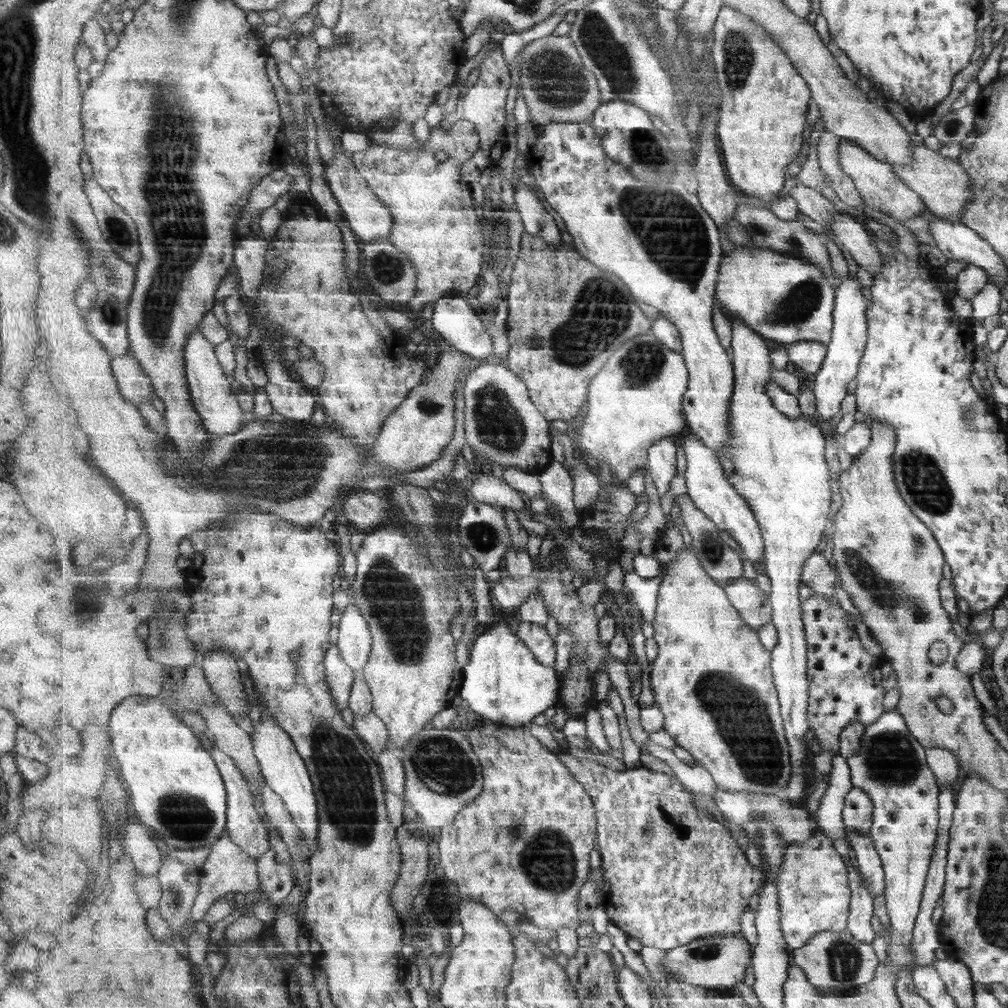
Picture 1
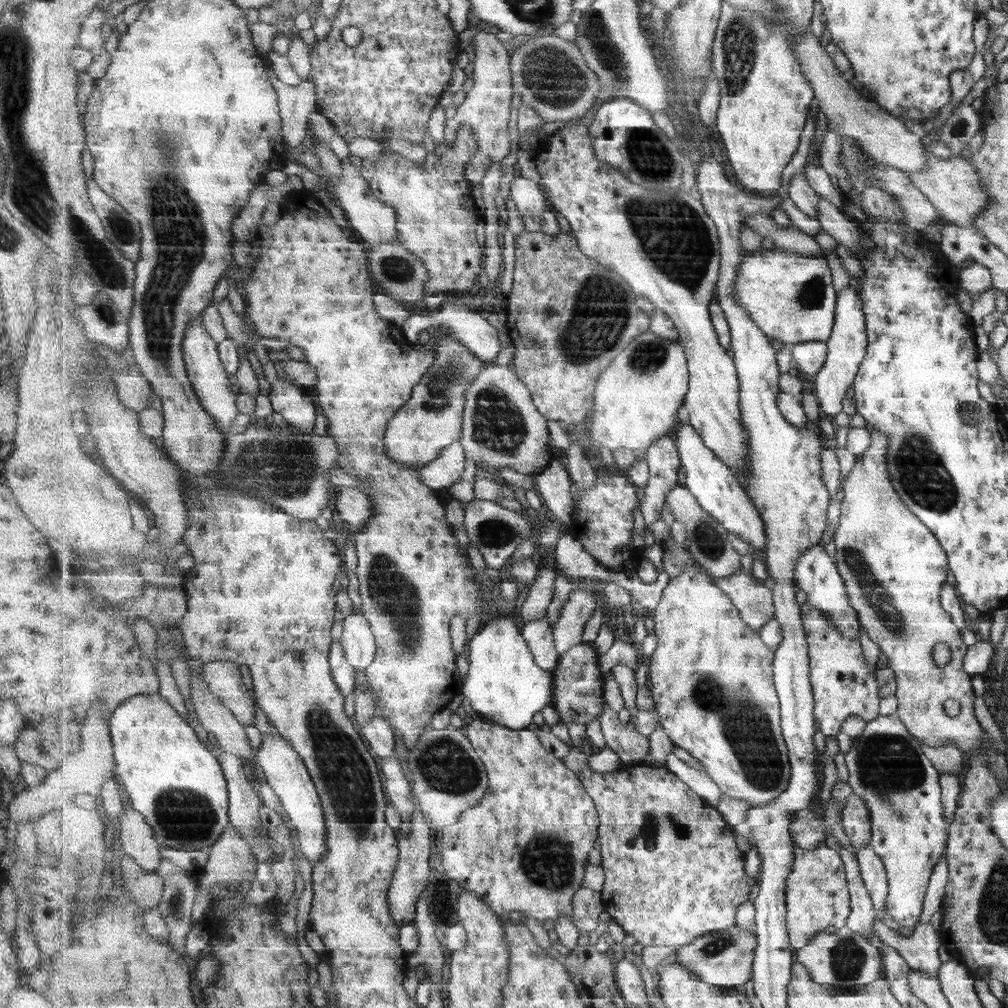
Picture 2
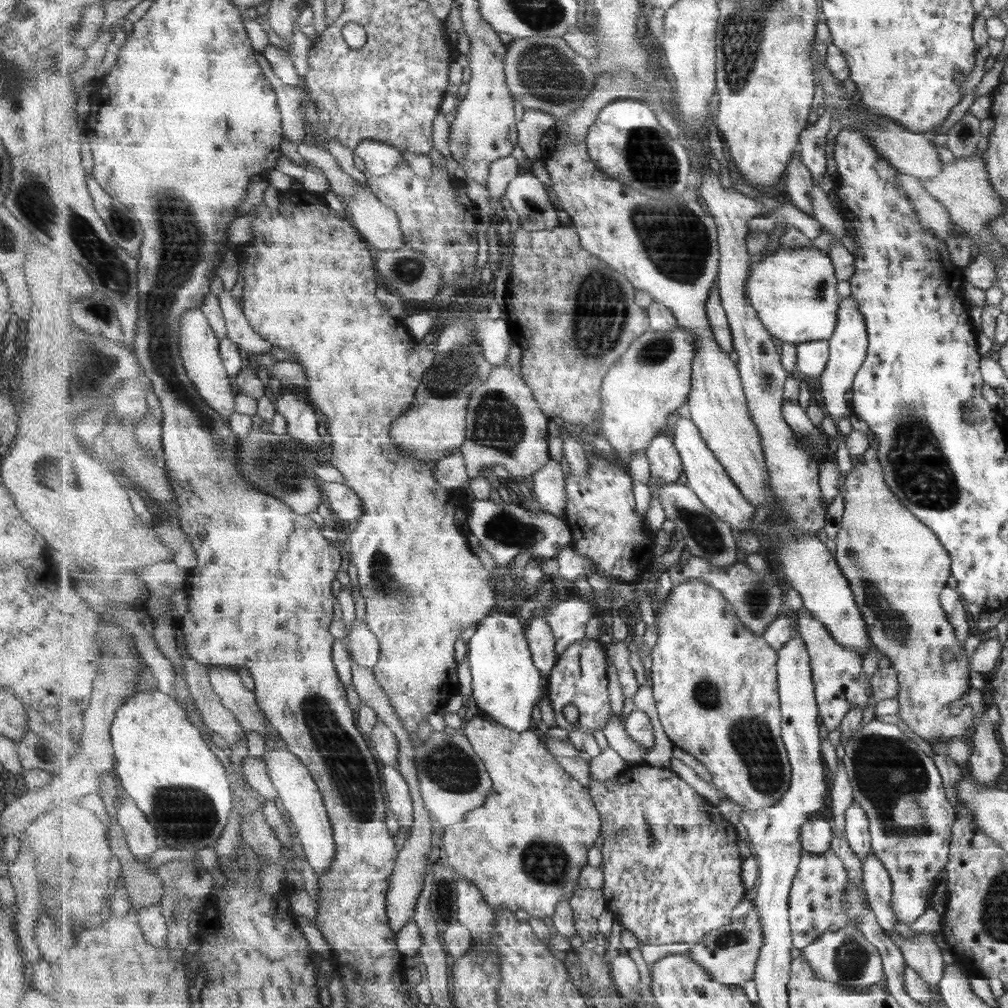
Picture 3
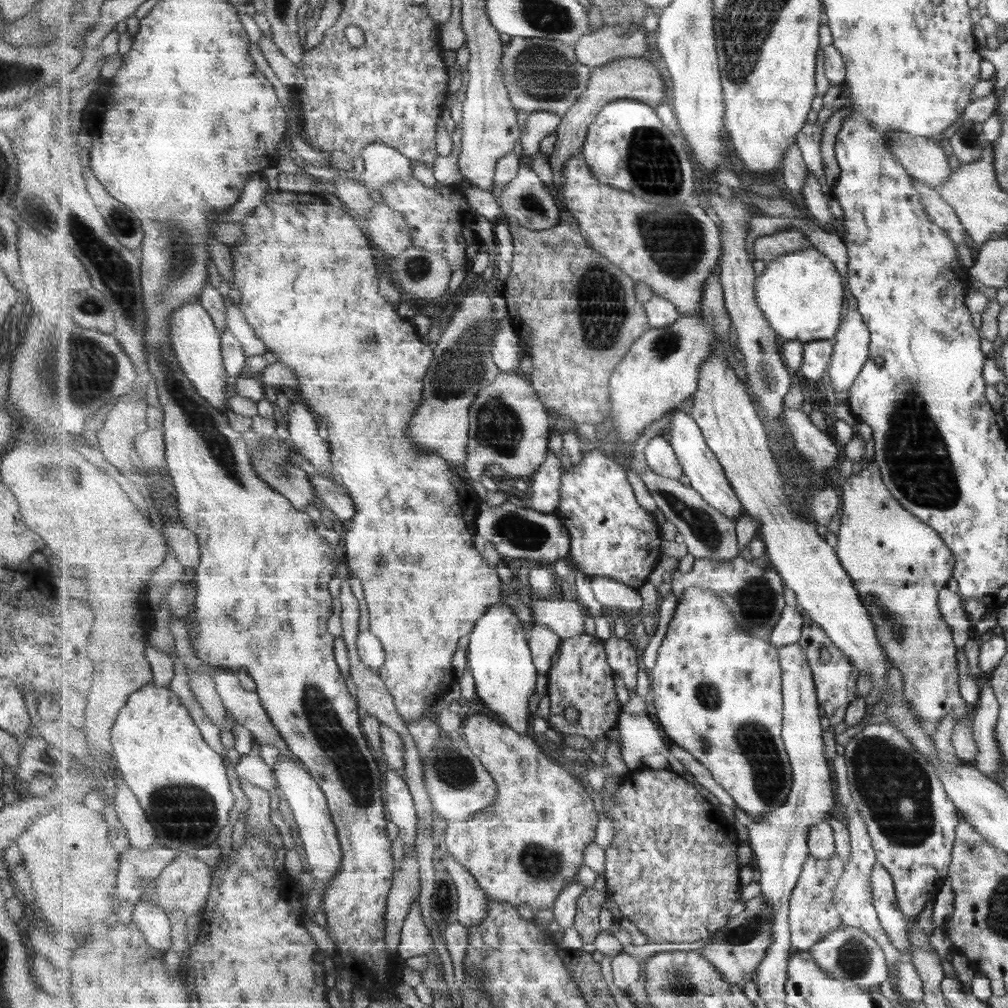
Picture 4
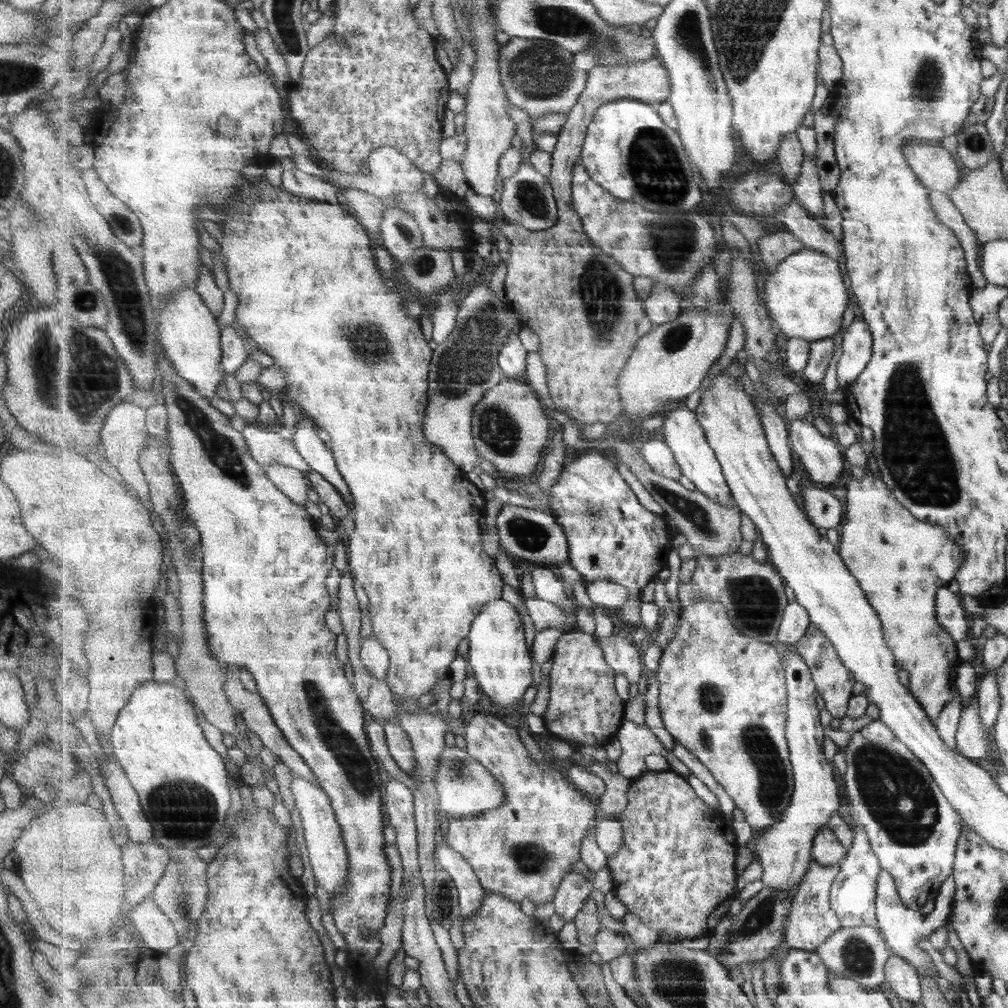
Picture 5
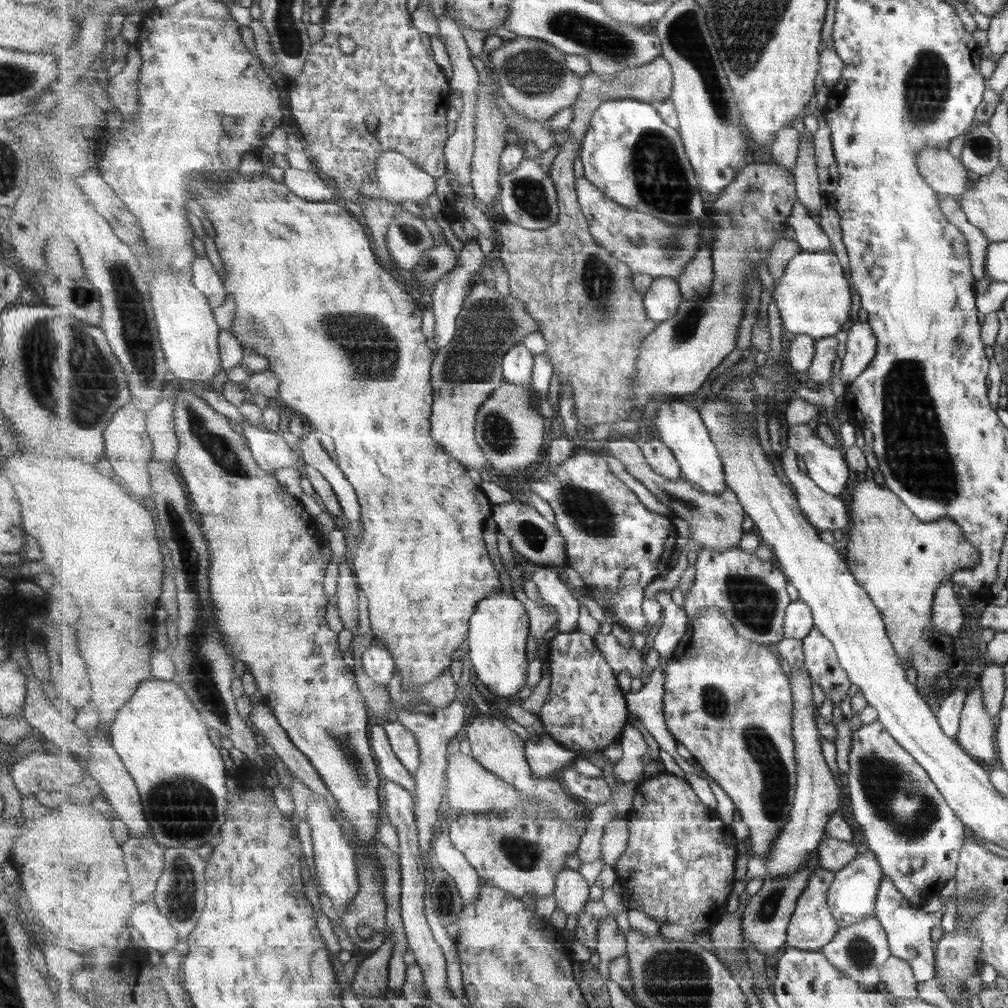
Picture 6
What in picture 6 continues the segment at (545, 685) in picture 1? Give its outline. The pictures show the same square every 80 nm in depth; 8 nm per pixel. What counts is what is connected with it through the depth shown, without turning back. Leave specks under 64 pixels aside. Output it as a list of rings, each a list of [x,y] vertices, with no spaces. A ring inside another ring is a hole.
[[[505,590],[492,592],[489,596],[486,596],[483,600],[480,600],[477,603],[476,611],[473,613],[473,616],[470,620],[470,634],[468,638],[468,655],[473,665],[472,673],[475,677],[479,678],[481,682],[493,692],[495,696],[499,697],[509,697],[511,700],[517,700],[520,698],[526,691],[526,682],[527,682],[527,668],[529,668],[529,660],[527,660],[527,638],[529,638],[529,633],[531,633],[531,620],[528,615],[528,610],[526,606],[519,600],[514,594],[510,595]]]

